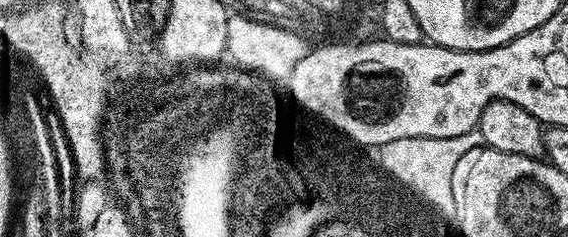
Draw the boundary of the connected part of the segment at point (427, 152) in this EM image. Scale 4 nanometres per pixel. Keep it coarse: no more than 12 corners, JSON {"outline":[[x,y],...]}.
{"outline":[[474,131],[395,139],[380,146],[380,168],[455,214],[451,175],[467,151]]}

